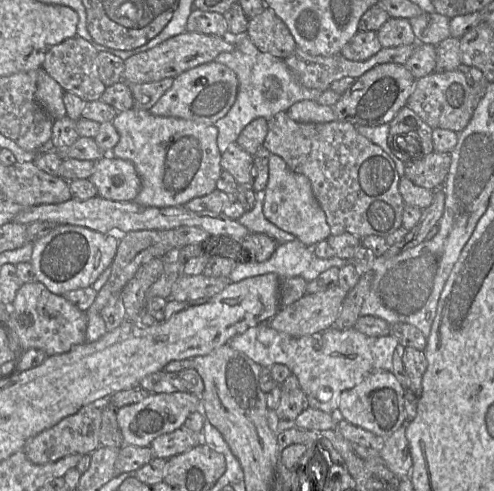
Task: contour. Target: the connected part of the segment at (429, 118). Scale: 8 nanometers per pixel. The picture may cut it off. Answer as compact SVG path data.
M464 69L433 72L416 80L406 105L432 129L447 129L460 133L469 124L478 104L473 84L473 79L467 76Z

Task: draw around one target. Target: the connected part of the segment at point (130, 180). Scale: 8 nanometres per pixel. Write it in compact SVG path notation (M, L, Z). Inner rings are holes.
M109 154L95 162L89 180L96 187L97 195L108 200L131 202L141 189L133 163Z

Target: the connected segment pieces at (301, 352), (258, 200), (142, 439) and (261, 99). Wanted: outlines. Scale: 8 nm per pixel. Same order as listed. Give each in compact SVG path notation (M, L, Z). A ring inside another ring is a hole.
M262 323L236 335L229 344L262 367L277 363L286 365L298 378L308 407L338 415L339 397L343 391L355 387L373 373L393 372L393 355L399 343L391 334L369 337L355 328L331 327L322 333L294 337Z
M265 190L255 192L255 204L251 210L246 211L238 220L251 233L264 233L278 243L293 241L296 237L271 223L263 214Z
M187 392L150 393L140 402L123 406L116 411L124 443L135 446L150 446L162 434L182 427L188 415L198 410L200 397Z
M247 35L229 36L233 38L235 49L220 53L215 61L231 70L238 79L238 93L227 114L214 125L218 129L217 146L220 153L236 142L241 131L254 119L263 117L267 121L278 112L286 112L294 103L302 100L317 101L322 91L302 86L287 67L284 59L261 52Z

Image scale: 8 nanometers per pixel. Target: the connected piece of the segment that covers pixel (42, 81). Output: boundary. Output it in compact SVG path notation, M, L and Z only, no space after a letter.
M40 68L35 99L53 120L66 116L63 95L63 88L43 68Z

